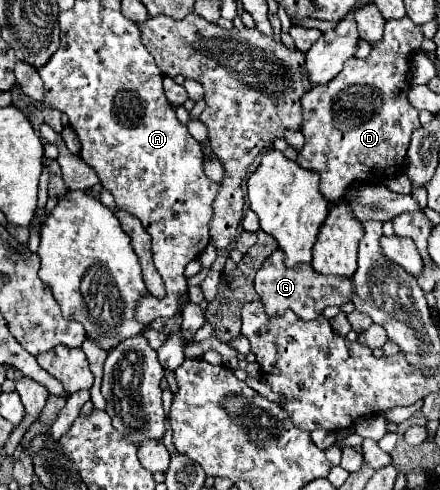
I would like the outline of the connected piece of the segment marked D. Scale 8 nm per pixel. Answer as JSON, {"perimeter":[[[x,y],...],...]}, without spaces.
{"perimeter":[[[409,17],[399,21],[391,19],[385,23],[383,41],[373,45],[367,59],[351,57],[345,61],[343,71],[325,85],[317,85],[307,91],[301,99],[303,103],[303,135],[305,147],[297,155],[297,165],[319,173],[319,191],[329,203],[337,203],[347,193],[353,183],[383,183],[389,175],[401,172],[405,167],[407,147],[411,143],[411,133],[421,127],[419,111],[413,109],[407,101],[409,81],[407,71],[411,65],[411,55],[415,49],[421,49],[423,33]]]}

